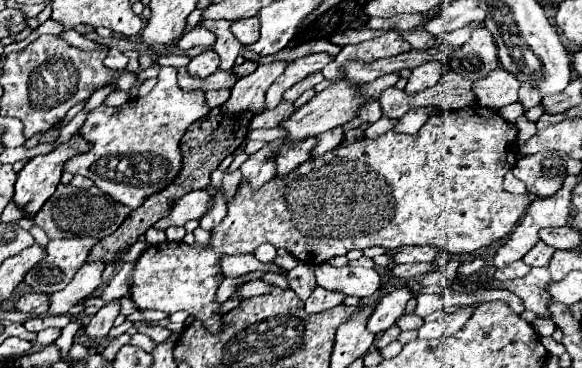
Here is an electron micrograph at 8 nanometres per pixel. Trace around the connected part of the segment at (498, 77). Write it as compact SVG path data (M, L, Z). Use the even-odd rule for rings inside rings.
M496 67L496 71L490 71L484 79L474 81L474 93L480 105L488 109L500 109L518 101L518 87L518 79L502 67Z

